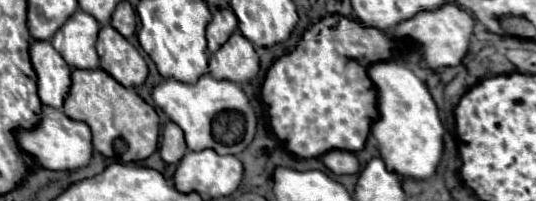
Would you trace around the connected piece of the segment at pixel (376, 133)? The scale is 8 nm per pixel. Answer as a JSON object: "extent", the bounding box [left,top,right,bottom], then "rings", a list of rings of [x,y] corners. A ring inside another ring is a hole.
{"extent":[367,59,443,179],"rings":[[[387,59],[367,67],[369,79],[377,87],[377,111],[379,117],[371,125],[371,133],[377,139],[381,159],[387,169],[401,177],[429,179],[435,175],[435,167],[443,153],[443,125],[437,113],[437,105],[427,91],[425,83],[415,77],[405,61]]]}

